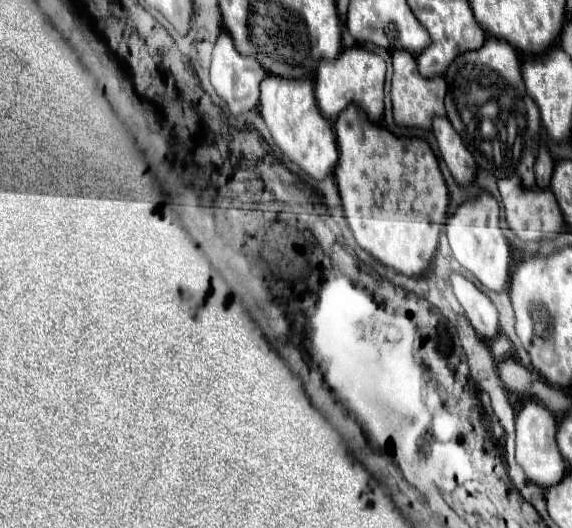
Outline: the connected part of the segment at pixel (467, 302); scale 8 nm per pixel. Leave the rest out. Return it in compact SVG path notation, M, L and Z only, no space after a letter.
M453 274L451 284L453 284L453 292L455 292L459 304L463 306L475 332L485 342L491 342L499 334L495 304L471 280L467 280L461 274Z

